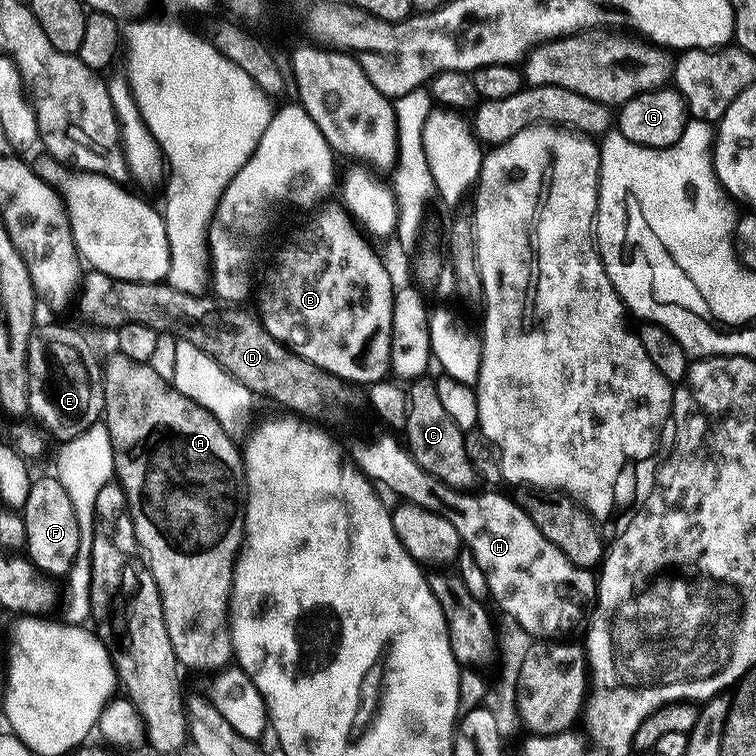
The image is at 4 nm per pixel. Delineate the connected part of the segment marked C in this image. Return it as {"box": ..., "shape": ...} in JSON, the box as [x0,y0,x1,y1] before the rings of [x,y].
{"box":[403,378,478,490],"shape":[[[416,378],[407,385],[408,413],[406,414],[406,426],[403,435],[408,435],[406,447],[412,453],[413,458],[434,478],[446,482],[452,488],[468,490],[472,483],[478,480],[476,466],[473,457],[468,450],[468,444],[464,441],[466,432],[458,426],[454,418],[446,412],[438,398],[436,380],[430,378]]]}

